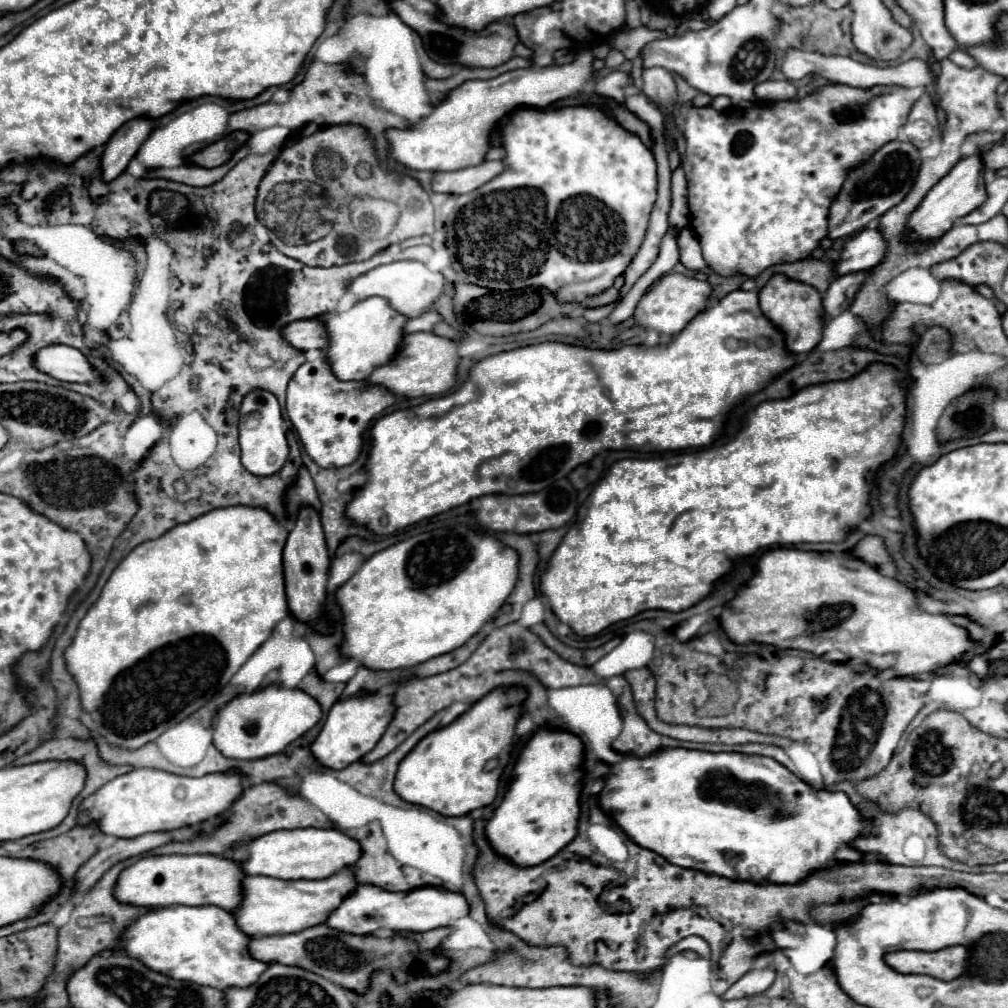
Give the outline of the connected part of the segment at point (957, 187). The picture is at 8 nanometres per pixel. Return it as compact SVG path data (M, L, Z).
M980 150L972 156L962 158L950 174L946 174L922 200L922 204L918 206L918 210L910 216L908 226L910 226L910 238L912 240L934 240L940 238L946 230L952 228L952 224L956 222L956 218L962 218L966 214L970 214L972 210L976 210L978 206L982 206L982 202L986 202L988 192L986 192L986 184L982 178L984 166L982 166L982 154Z

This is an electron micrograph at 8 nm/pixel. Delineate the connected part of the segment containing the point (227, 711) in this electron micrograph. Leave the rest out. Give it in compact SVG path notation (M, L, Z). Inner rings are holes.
M270 684L252 694L240 694L216 710L212 730L214 746L236 760L254 760L282 752L290 742L306 734L322 718L320 704L298 688L282 688Z

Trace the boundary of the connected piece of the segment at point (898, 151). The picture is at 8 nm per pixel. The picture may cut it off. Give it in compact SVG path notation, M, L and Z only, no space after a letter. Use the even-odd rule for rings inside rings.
M888 142L882 146L868 162L850 172L838 198L830 206L830 238L852 236L866 228L872 220L882 216L886 210L902 202L916 182L916 172L920 168L920 154L912 142Z

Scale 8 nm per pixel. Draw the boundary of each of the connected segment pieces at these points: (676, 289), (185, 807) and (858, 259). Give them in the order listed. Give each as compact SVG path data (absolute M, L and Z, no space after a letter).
M668 274L668 276L664 276L658 282L658 286L654 290L650 290L648 294L644 294L642 300L638 302L636 312L634 312L636 324L640 324L644 328L650 328L650 330L658 330L662 334L674 336L698 312L704 310L710 292L712 292L712 288L710 288L708 282L702 282L702 280L696 280L696 278L688 278L688 276L682 276L682 274Z
M136 768L128 774L122 774L110 780L96 794L86 798L80 806L80 822L86 824L96 818L100 822L102 832L114 838L136 838L148 832L166 832L166 830L200 824L204 820L216 818L224 814L226 810L230 810L230 806L242 796L244 780L246 778L242 778L242 772L238 770L226 770L226 772L216 772L216 774L204 774L200 778L190 778L190 776L176 776L176 774L154 770L154 768Z
M862 230L842 248L842 258L836 264L838 274L850 274L860 270L870 270L886 256L886 240L880 230Z

